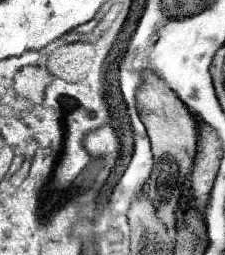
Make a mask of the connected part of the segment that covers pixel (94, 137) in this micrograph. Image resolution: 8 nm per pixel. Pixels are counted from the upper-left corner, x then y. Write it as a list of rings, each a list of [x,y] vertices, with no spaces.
[[[110,124],[86,134],[84,138],[84,148],[92,158],[104,158],[112,152],[118,152],[118,138]]]

